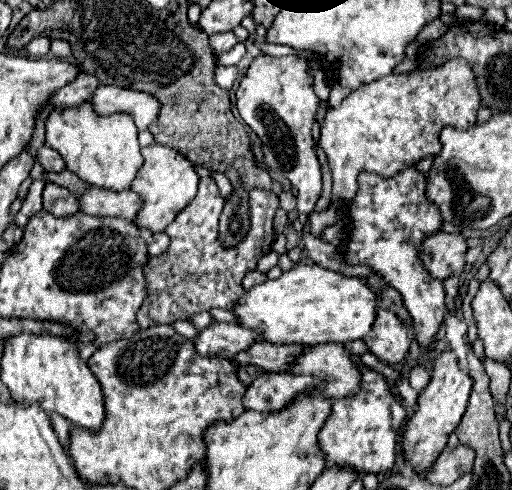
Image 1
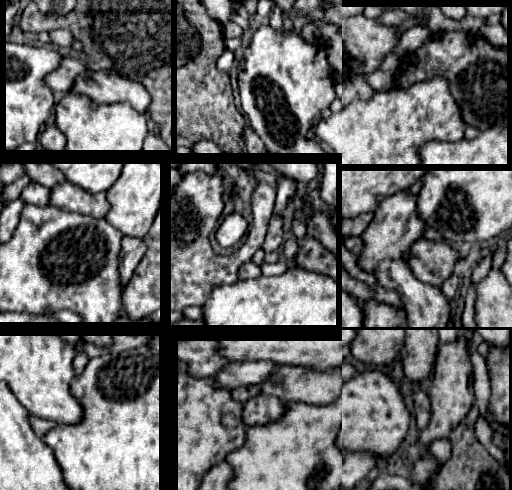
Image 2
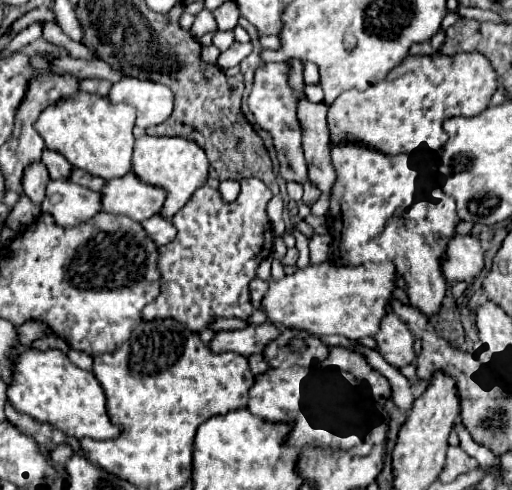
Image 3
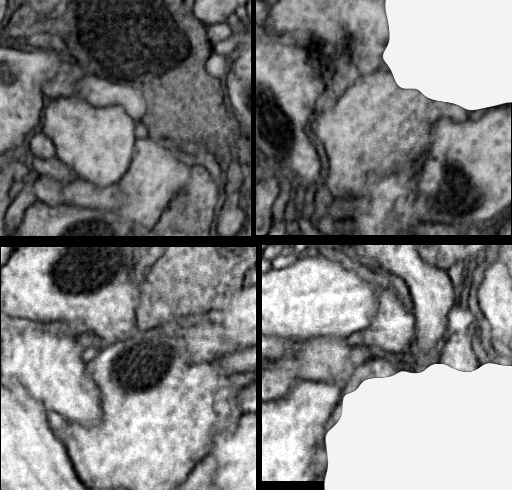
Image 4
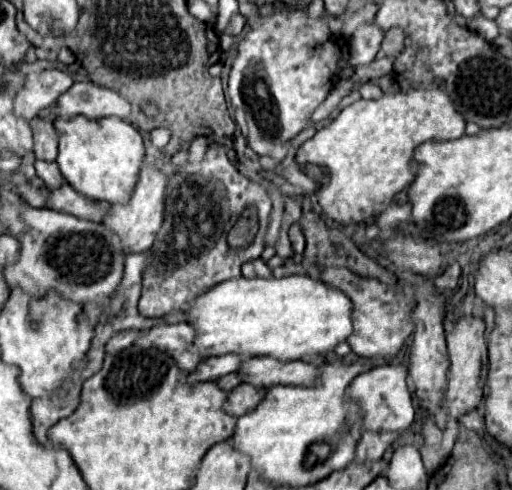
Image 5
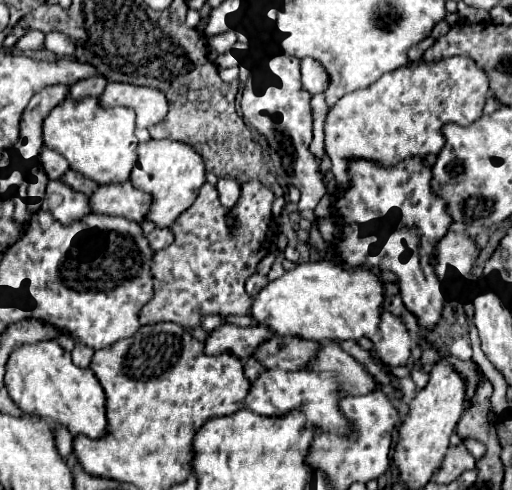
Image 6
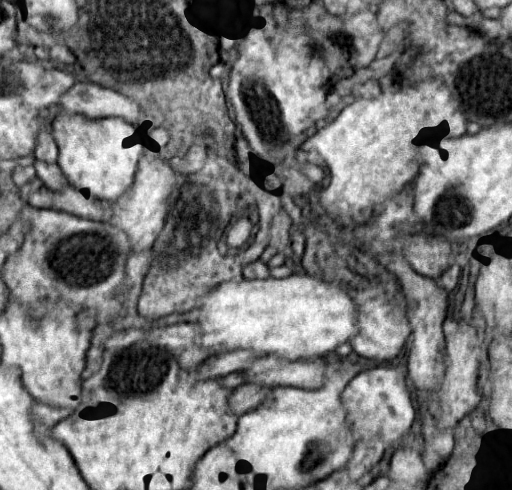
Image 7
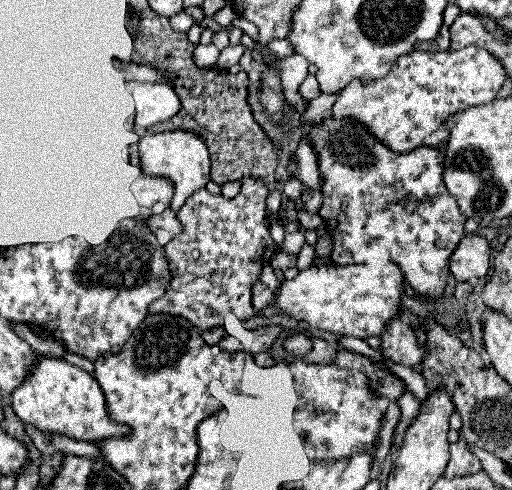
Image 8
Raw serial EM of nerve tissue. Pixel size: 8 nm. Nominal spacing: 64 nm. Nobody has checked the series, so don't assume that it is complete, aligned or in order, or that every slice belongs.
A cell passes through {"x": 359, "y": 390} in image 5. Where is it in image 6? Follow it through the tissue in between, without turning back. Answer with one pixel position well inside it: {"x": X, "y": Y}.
{"x": 361, "y": 458}

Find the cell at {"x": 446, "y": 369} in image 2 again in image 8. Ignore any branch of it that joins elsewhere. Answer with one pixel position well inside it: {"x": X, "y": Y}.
{"x": 421, "y": 462}

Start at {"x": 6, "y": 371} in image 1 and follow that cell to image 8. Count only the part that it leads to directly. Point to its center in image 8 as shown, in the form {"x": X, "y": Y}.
{"x": 59, "y": 399}

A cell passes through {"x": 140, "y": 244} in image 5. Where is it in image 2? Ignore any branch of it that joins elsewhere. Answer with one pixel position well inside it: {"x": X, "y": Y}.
{"x": 136, "y": 198}

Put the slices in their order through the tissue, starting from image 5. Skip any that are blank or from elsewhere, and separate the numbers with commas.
5, 7, 2, 4, 1, 6, 3, 8

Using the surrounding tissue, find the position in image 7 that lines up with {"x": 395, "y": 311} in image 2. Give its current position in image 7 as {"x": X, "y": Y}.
{"x": 394, "y": 304}

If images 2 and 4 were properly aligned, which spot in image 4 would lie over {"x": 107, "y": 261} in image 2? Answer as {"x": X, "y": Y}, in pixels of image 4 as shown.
{"x": 118, "y": 268}

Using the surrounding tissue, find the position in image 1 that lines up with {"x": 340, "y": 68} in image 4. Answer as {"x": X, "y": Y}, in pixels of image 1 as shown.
{"x": 342, "y": 78}

